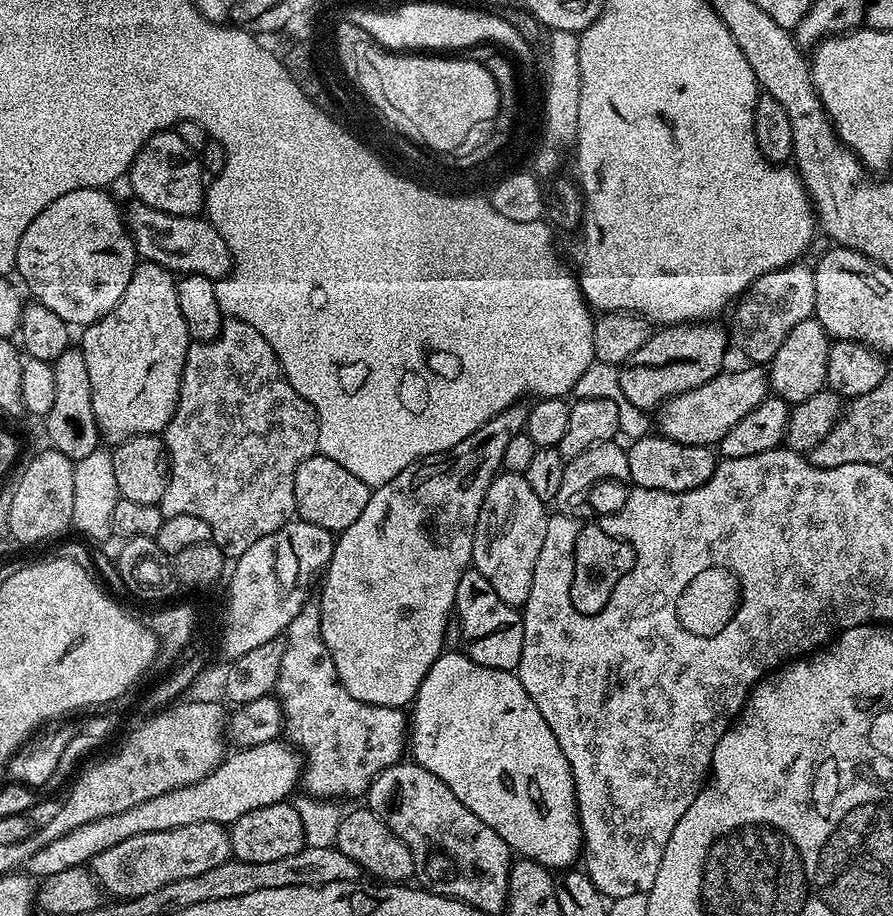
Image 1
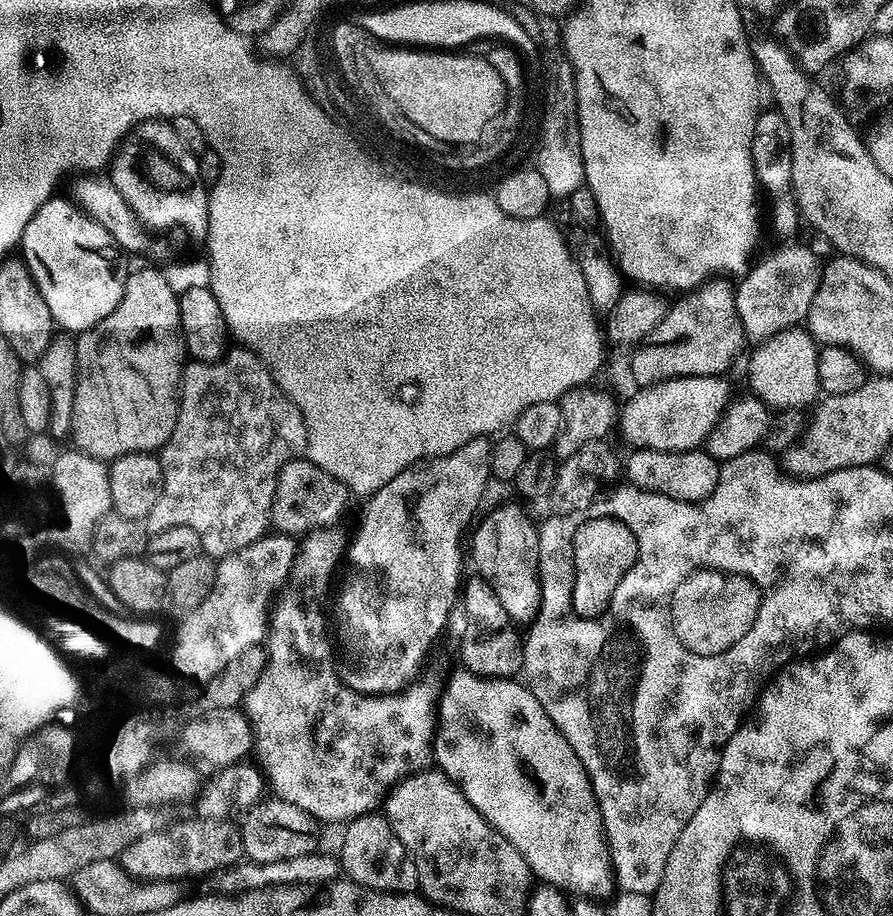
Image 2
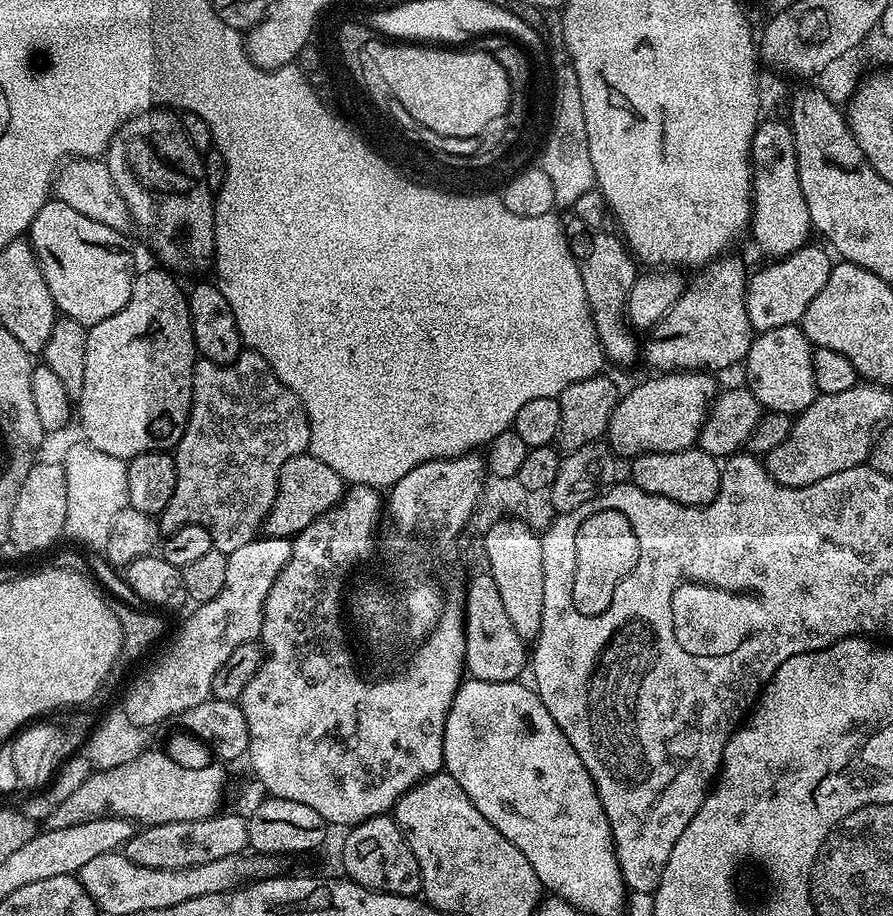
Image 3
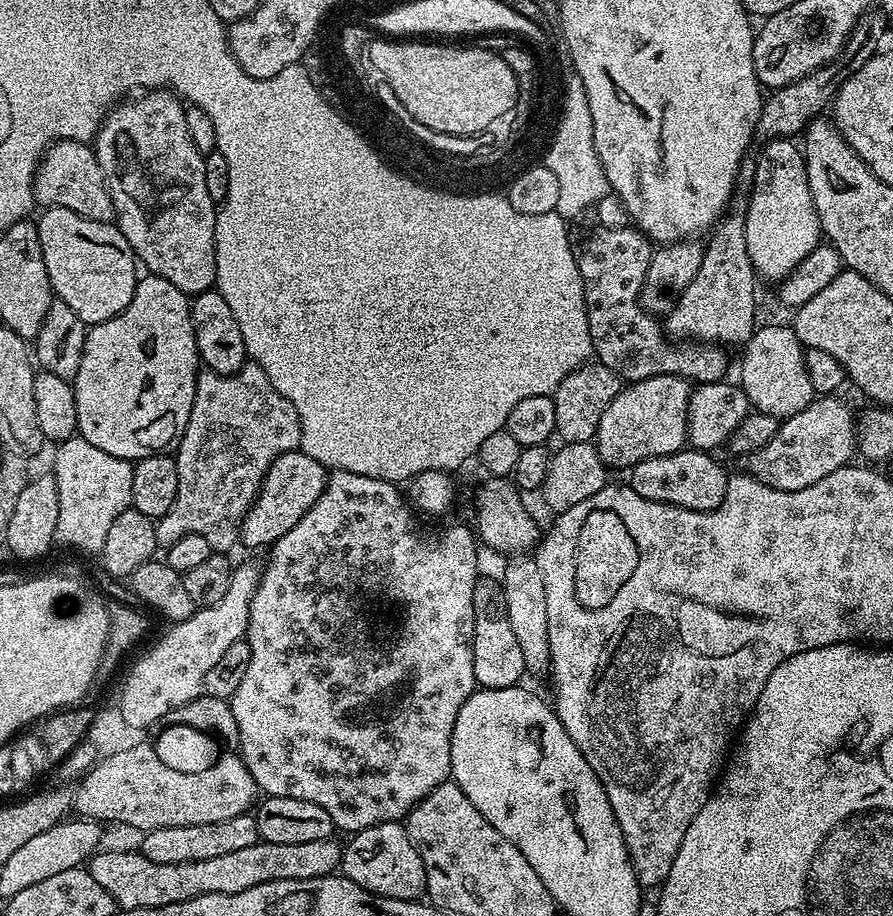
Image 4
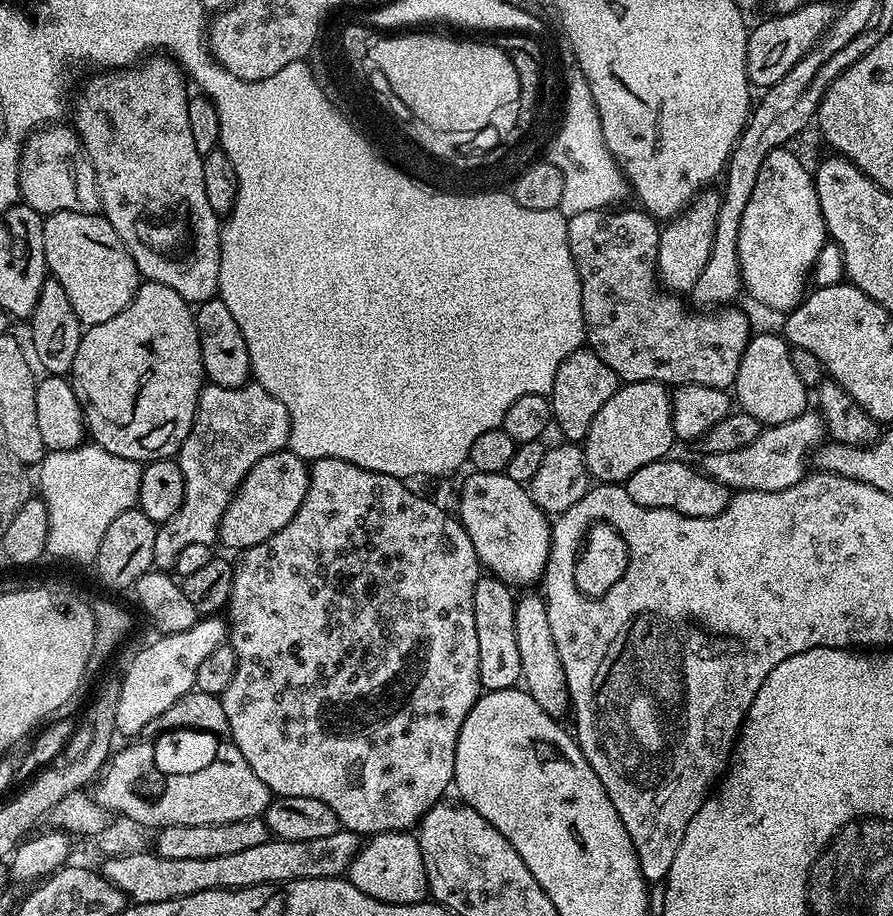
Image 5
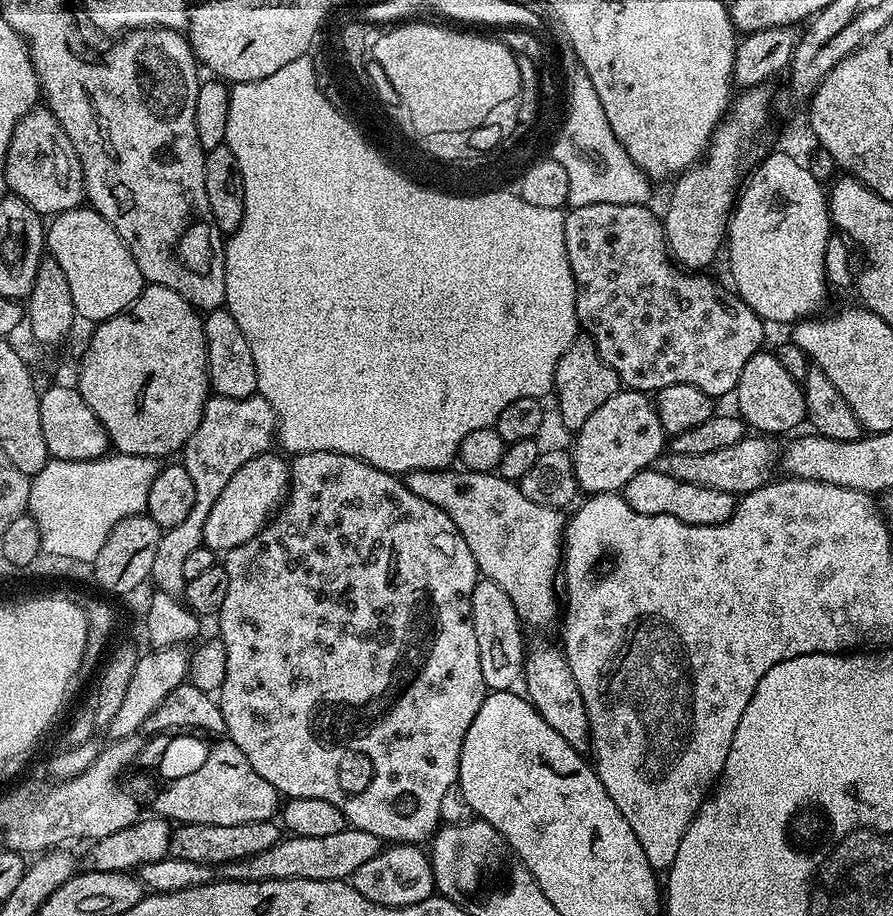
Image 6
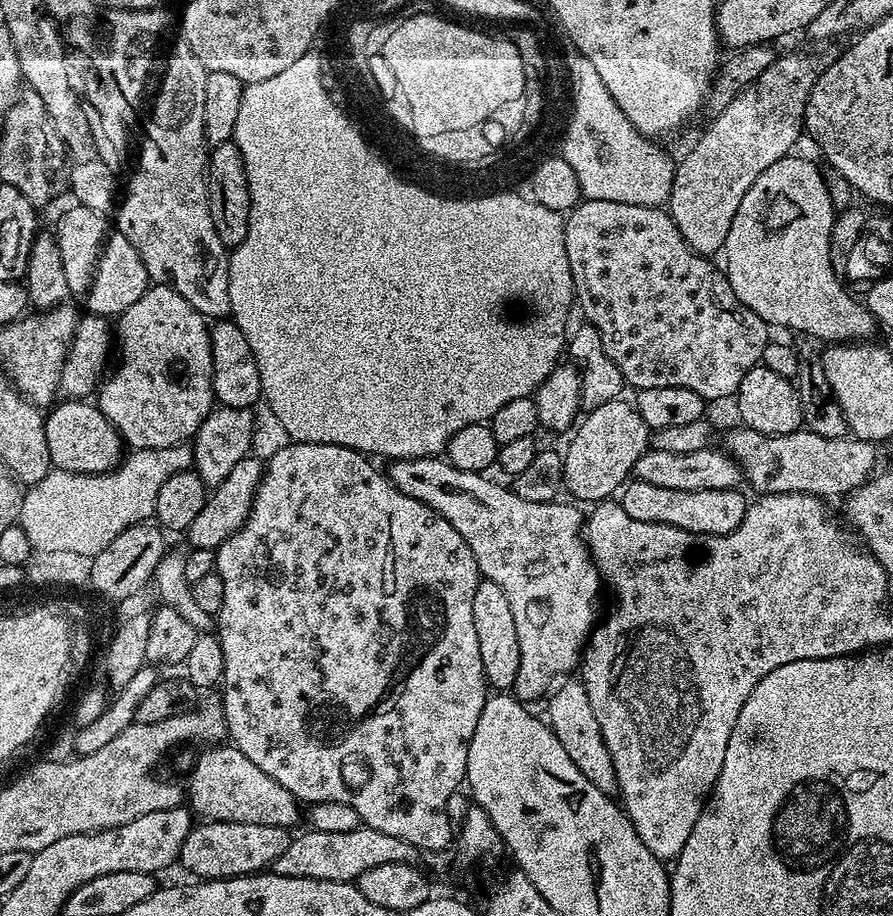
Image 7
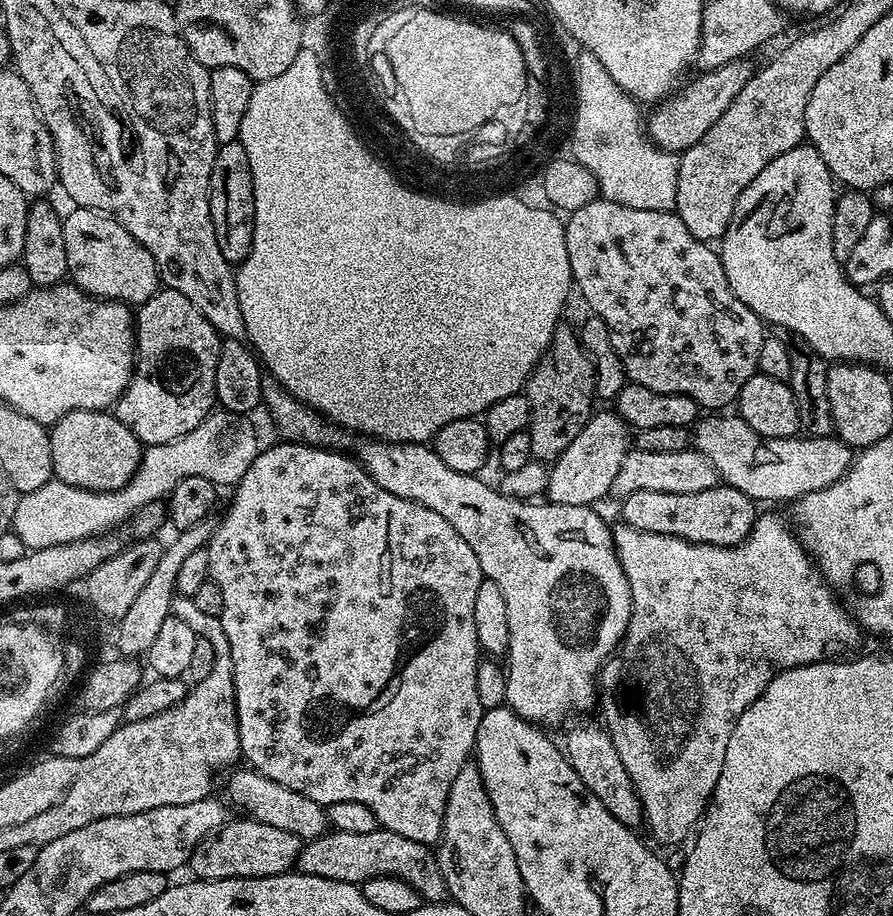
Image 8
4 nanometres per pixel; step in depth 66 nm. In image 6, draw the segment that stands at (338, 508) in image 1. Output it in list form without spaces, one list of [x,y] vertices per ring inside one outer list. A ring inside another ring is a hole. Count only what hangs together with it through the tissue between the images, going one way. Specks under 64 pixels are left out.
[[[269,450],[250,458],[246,466],[234,470],[234,478],[226,482],[222,494],[218,494],[218,502],[210,508],[204,527],[203,547],[211,552],[226,554],[242,542],[250,542],[267,526],[269,520],[280,511],[288,494],[290,483],[290,464],[283,455],[275,456],[275,451]]]

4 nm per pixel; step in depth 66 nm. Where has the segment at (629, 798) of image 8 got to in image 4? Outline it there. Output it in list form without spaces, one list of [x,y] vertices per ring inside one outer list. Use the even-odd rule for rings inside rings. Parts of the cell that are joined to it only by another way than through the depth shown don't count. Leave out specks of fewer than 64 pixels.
[[[512,558],[504,568],[502,583],[506,594],[506,614],[514,629],[518,647],[522,650],[525,673],[540,676],[551,669],[550,626],[546,622],[546,586],[542,582],[542,570],[535,559]]]

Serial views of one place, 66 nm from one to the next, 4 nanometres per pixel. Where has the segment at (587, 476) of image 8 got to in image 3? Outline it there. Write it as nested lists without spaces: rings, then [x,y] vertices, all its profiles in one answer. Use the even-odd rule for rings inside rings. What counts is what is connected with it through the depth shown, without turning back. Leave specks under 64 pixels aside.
[[[704,370],[666,372],[634,385],[625,396],[623,393],[616,401],[606,433],[613,453],[620,458],[635,458],[647,452],[677,452],[693,447],[718,395],[718,387],[708,376]]]

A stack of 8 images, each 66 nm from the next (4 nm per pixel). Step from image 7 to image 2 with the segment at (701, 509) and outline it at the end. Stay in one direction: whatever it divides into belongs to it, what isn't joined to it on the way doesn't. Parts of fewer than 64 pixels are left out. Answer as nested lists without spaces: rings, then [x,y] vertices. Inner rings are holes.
[[[638,448],[629,453],[628,460],[626,456],[622,468],[626,476],[628,472],[627,483],[631,487],[662,494],[666,498],[695,503],[698,500],[705,500],[714,490],[714,486],[718,486],[720,464],[709,452],[703,450],[671,452],[654,448]]]

